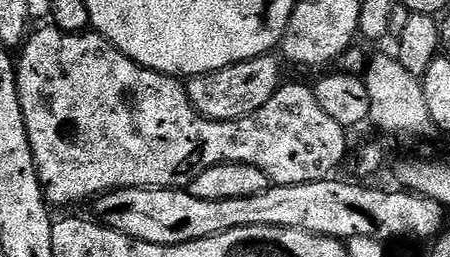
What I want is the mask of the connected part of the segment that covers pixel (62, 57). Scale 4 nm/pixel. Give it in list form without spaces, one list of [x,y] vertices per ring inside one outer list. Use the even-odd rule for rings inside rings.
[[[55,25],[34,31],[19,52],[16,80],[36,172],[49,204],[68,207],[128,187],[187,189],[206,169],[223,163],[250,165],[266,173],[269,184],[277,187],[306,185],[329,178],[348,151],[349,132],[318,105],[309,84],[285,82],[250,117],[214,121],[192,108],[188,88],[179,78],[141,67],[108,39],[95,33],[62,31]]]

